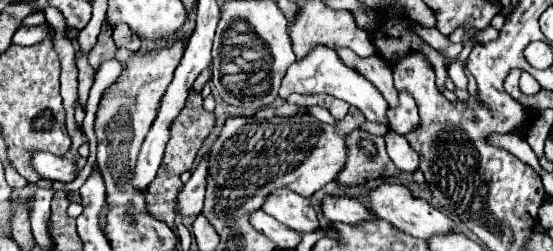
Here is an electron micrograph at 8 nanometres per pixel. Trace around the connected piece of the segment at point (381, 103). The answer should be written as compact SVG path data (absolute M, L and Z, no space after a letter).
M318 46L314 48L304 60L296 60L280 86L280 96L286 100L290 94L330 94L334 98L340 98L352 106L356 106L366 120L370 122L382 122L388 124L386 120L386 100L384 96L380 96L380 92L376 92L376 88L372 88L372 84L368 84L368 80L364 80L364 76L360 76L358 72L352 72L352 68L344 66L342 60L336 56L336 52L328 46Z

